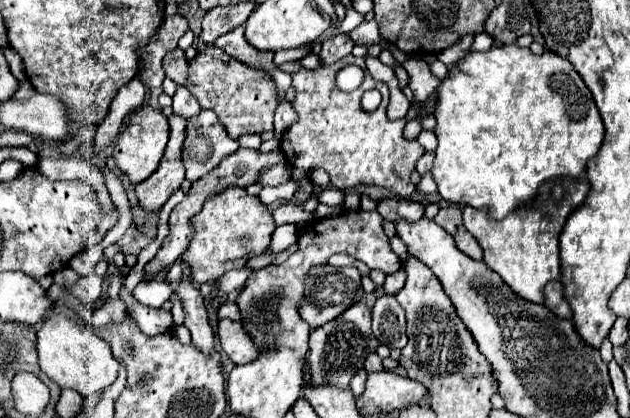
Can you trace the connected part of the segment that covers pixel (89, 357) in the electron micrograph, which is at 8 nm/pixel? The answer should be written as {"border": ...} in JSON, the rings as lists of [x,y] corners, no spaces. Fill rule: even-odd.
{"border":[[[50,315],[38,329],[38,365],[60,389],[74,389],[82,397],[112,385],[120,371],[110,345],[98,339],[86,323],[74,323],[64,315]]]}

